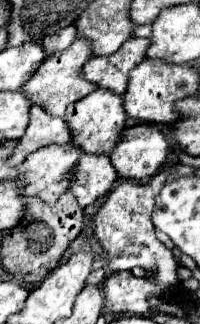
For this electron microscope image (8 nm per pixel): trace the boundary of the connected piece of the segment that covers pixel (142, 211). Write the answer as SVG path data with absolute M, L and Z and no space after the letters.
M152 177L152 181L146 183L132 183L124 181L116 187L112 187L108 199L102 203L98 213L92 221L92 235L102 245L102 249L108 255L108 267L110 271L126 271L138 267L152 269L156 267L156 275L148 277L154 283L166 285L174 289L178 285L176 277L176 261L172 257L172 251L166 249L154 235L154 225L150 221L152 209L154 209L154 197L162 189L160 177Z

